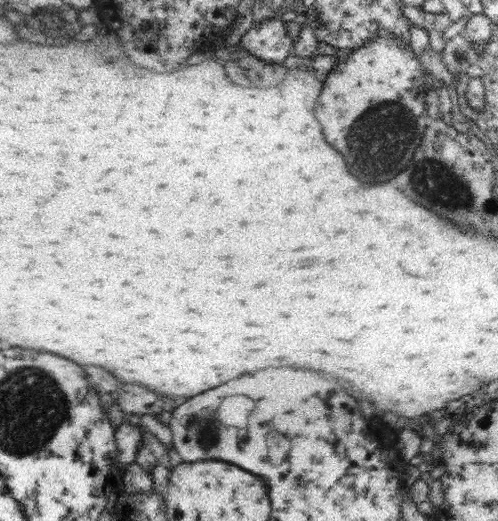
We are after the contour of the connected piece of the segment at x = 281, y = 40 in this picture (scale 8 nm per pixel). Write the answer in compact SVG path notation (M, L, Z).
M280 17L257 24L239 42L239 47L251 55L273 64L282 64L291 54L293 40L286 32Z

